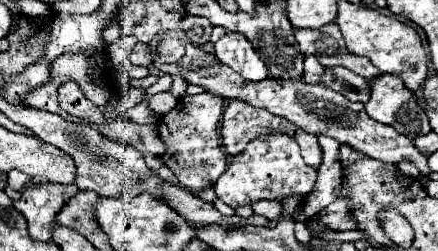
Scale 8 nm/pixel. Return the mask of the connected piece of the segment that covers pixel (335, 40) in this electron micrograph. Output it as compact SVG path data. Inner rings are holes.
M335 23L321 29L299 29L295 33L295 39L303 55L317 57L317 61L325 67L343 65L365 79L375 79L379 75L379 69L375 69L367 57L357 57L347 51L343 35Z

